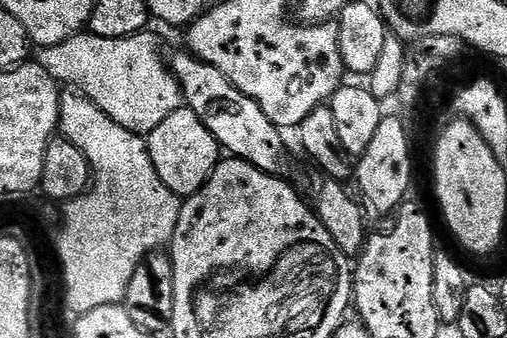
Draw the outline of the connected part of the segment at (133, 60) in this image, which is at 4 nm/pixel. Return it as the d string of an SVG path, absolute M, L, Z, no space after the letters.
M83 31L64 39L64 43L39 48L36 61L59 86L84 94L108 119L120 123L120 127L148 135L156 131L172 111L184 105L182 88L170 70L167 54L162 54L157 35L150 32L128 35L124 39L104 39L104 35Z

